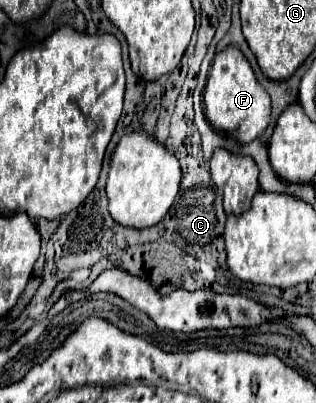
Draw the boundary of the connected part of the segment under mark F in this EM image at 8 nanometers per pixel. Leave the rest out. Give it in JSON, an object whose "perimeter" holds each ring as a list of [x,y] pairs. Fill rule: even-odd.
{"perimeter":[[[230,45],[220,51],[208,71],[208,81],[204,87],[204,113],[216,131],[234,137],[240,145],[246,145],[260,137],[270,123],[270,95],[256,81],[256,75],[244,57],[244,53]]]}

